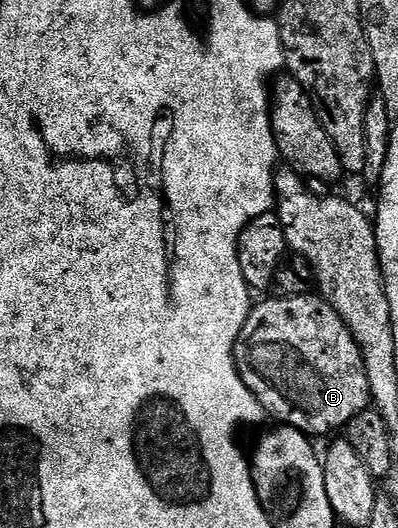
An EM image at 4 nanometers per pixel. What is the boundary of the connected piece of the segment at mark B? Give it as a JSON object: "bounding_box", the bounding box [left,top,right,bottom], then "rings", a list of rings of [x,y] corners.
{"bounding_box":[234,295,372,438],"rings":[[[321,295],[278,296],[273,299],[251,307],[250,317],[238,335],[234,365],[244,386],[252,390],[267,417],[275,416],[279,425],[305,432],[311,438],[326,436],[337,428],[338,431],[345,429],[349,420],[367,411],[372,404],[362,351],[340,314],[336,314],[334,307]]]}

